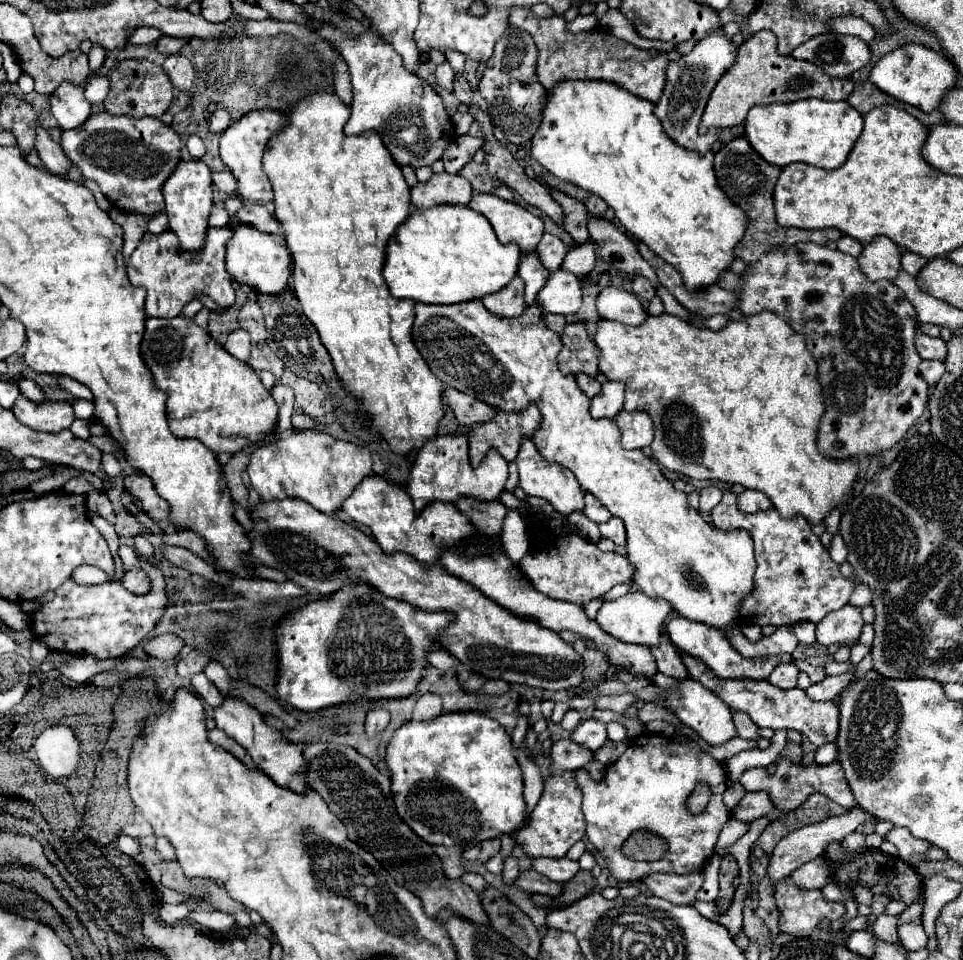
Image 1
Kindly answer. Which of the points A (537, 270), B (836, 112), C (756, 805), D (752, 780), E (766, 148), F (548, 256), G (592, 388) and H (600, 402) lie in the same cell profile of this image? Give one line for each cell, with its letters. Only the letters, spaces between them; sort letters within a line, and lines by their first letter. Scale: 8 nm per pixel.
A
B E
C
D
F
G
H

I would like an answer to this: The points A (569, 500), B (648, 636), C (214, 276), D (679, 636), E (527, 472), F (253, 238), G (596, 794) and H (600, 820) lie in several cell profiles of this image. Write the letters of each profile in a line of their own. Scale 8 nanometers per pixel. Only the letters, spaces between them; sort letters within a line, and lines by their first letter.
A E
B
C
D
F
G H

